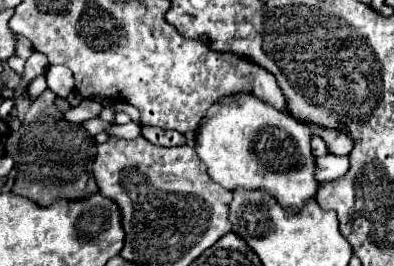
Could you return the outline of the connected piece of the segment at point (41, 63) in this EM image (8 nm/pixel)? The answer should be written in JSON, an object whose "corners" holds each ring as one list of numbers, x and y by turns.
{"corners":[[37,50,31,54,31,58,25,62,25,74,23,74,23,80,29,84,35,76,39,74,45,74,45,70,49,68,49,62,45,56,41,56]]}

